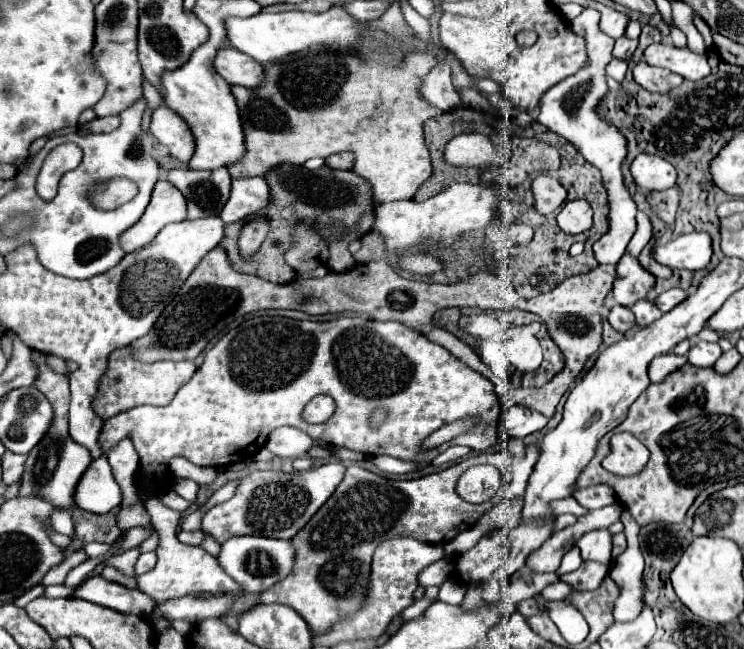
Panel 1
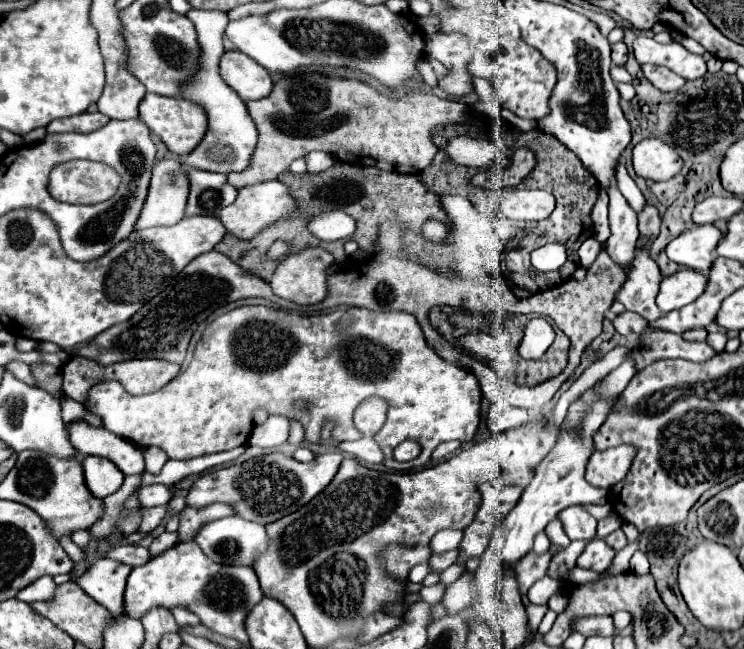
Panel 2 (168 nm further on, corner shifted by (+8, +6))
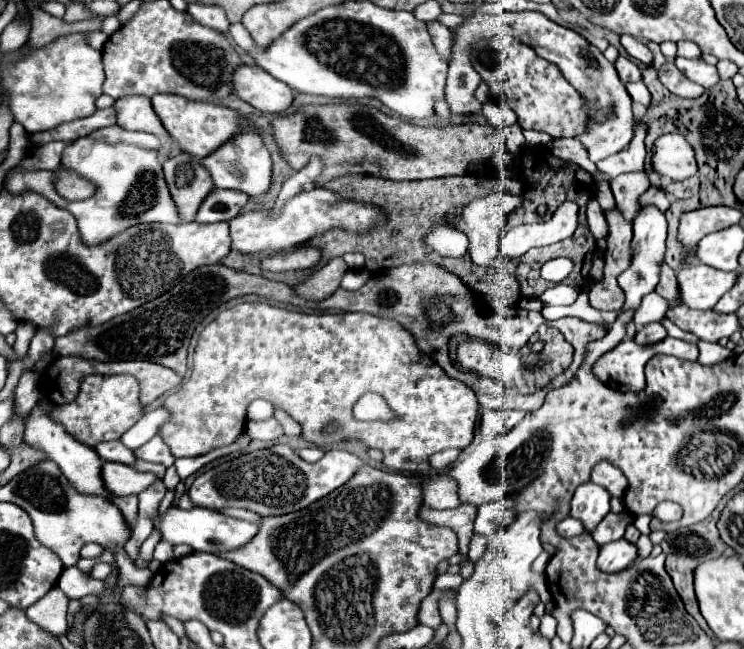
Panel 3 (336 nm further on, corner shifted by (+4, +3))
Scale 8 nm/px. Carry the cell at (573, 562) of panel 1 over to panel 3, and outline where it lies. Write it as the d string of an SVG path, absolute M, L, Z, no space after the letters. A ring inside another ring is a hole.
M566 517L566 519L562 519L562 521L556 525L556 531L558 531L560 537L570 539L570 537L576 537L576 535L584 533L584 527L580 527L580 521L578 521L578 519Z

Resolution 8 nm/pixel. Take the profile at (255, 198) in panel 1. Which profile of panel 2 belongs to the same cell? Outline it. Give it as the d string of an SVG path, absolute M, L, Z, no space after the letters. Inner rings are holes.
M270 180L270 182L262 182L262 184L254 184L254 186L238 190L238 198L234 200L234 204L226 206L218 218L232 236L236 236L240 240L250 240L258 232L272 226L274 222L288 218L296 210L296 206L298 206L298 202L296 202L296 198L292 198L288 194L288 186L278 180Z

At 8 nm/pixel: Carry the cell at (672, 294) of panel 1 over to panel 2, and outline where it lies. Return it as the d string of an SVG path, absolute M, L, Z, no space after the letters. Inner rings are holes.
M690 268L680 270L676 274L662 278L656 304L660 306L662 312L672 312L676 308L690 304L692 300L698 300L698 296L704 294L706 284L708 278L702 272Z

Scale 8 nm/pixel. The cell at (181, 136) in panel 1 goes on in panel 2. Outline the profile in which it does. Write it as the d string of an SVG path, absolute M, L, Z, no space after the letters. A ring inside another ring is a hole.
M146 94L144 100L140 102L140 120L146 122L146 126L156 132L162 142L168 146L170 152L174 154L190 154L204 138L208 130L208 118L202 106L186 100L186 98L168 98L168 96L156 96L156 94Z

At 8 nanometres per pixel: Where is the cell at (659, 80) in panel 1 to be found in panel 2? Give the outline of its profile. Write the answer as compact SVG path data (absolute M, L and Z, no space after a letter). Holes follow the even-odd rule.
M644 64L642 70L644 70L646 78L648 78L658 90L664 90L664 92L676 92L676 90L680 90L680 88L686 84L686 80L684 80L682 76L674 74L672 70L668 70L668 68L664 68L664 66Z

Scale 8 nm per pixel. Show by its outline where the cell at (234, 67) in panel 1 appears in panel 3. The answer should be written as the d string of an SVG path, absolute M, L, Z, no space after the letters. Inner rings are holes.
M238 65L232 73L232 85L242 101L264 113L284 113L294 99L294 91L286 83L274 79L258 65Z

